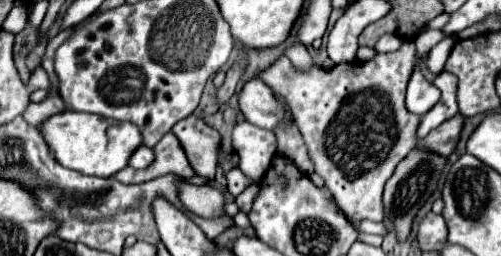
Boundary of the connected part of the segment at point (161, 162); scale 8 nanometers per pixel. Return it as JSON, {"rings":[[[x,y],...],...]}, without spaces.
{"rings":[[[167,133],[157,145],[155,145],[155,163],[149,169],[143,171],[133,171],[131,167],[125,167],[121,173],[115,173],[113,179],[121,181],[123,185],[135,185],[135,183],[145,183],[149,179],[167,175],[167,173],[177,173],[185,179],[195,177],[193,167],[187,161],[187,155],[183,147],[179,145],[177,137],[173,133]]]}

